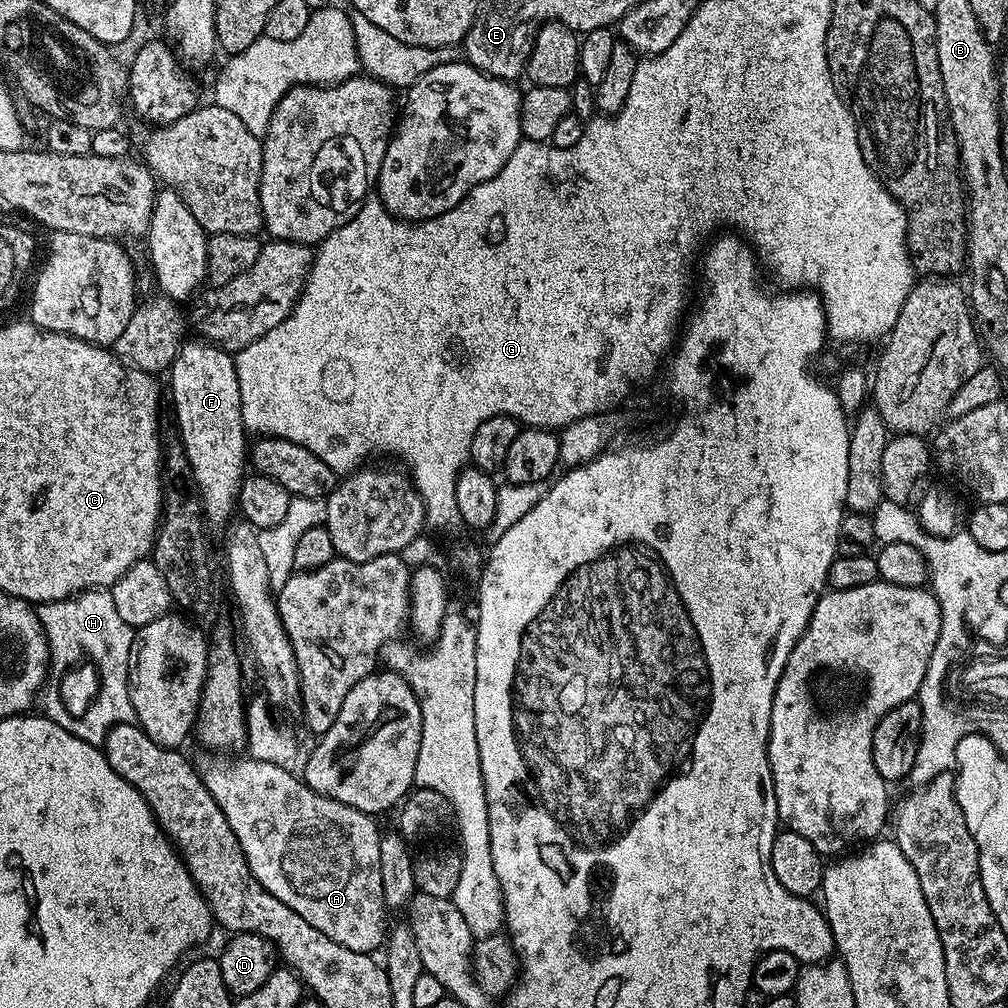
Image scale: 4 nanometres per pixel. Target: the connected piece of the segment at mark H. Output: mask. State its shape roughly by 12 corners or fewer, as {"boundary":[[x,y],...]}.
{"boundary":[[108,590],[38,612],[51,657],[84,652],[120,704],[100,704],[102,738],[130,712],[135,629]]}

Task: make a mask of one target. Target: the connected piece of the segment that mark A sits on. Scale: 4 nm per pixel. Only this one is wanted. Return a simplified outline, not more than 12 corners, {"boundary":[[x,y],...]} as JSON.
{"boundary":[[198,764],[253,874],[355,953],[388,936],[381,829],[295,771]]}

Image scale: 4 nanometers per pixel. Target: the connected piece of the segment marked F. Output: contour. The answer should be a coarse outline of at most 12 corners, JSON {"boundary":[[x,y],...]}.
{"boundary":[[181,343],[172,408],[205,521],[224,526],[246,475],[233,353]]}

